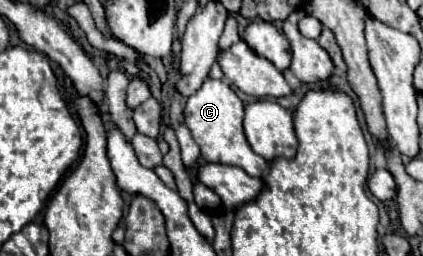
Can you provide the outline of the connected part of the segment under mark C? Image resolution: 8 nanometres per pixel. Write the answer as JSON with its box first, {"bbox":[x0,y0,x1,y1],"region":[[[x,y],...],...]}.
{"bbox":[185,77,267,177],"region":[[[207,77],[203,85],[197,89],[197,93],[191,95],[185,105],[185,123],[191,129],[191,135],[195,143],[199,145],[201,157],[205,161],[237,165],[247,175],[261,177],[267,161],[261,155],[253,153],[253,149],[249,147],[245,133],[243,133],[243,115],[245,115],[243,101],[235,95],[231,85],[223,79]]]}

